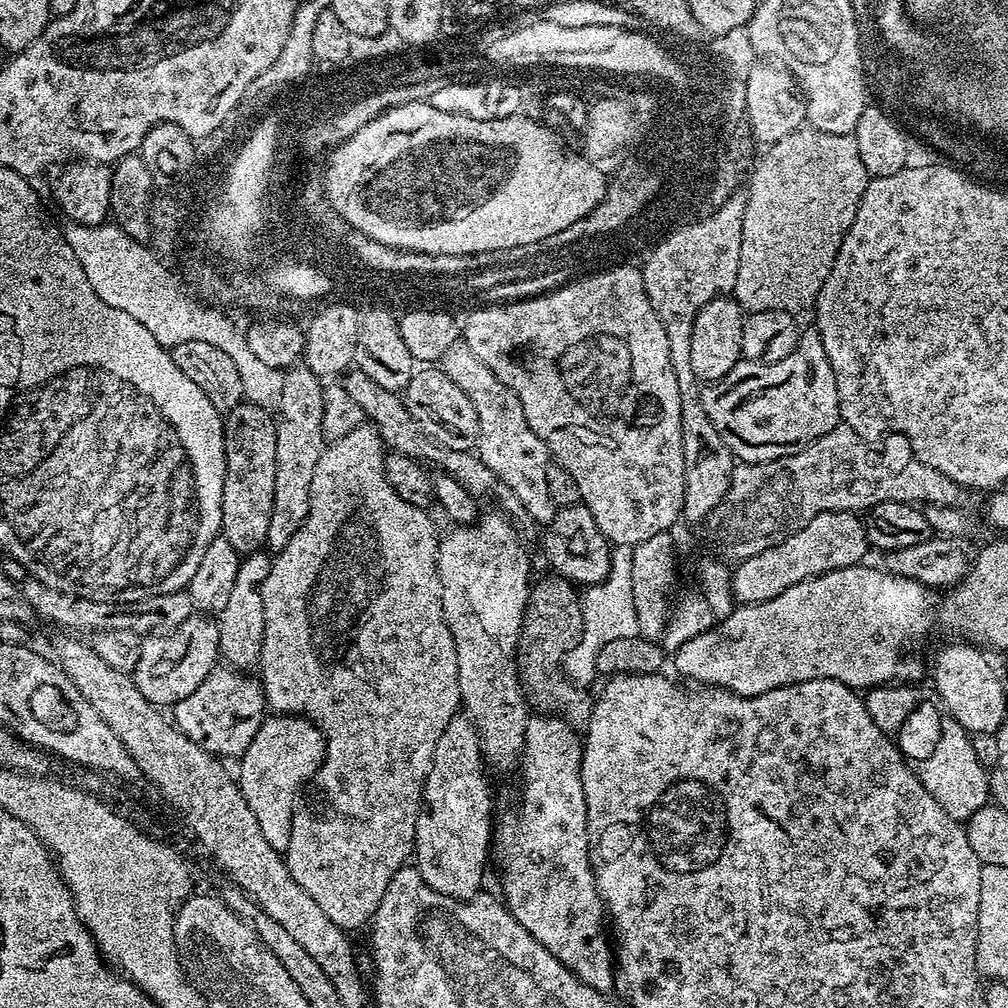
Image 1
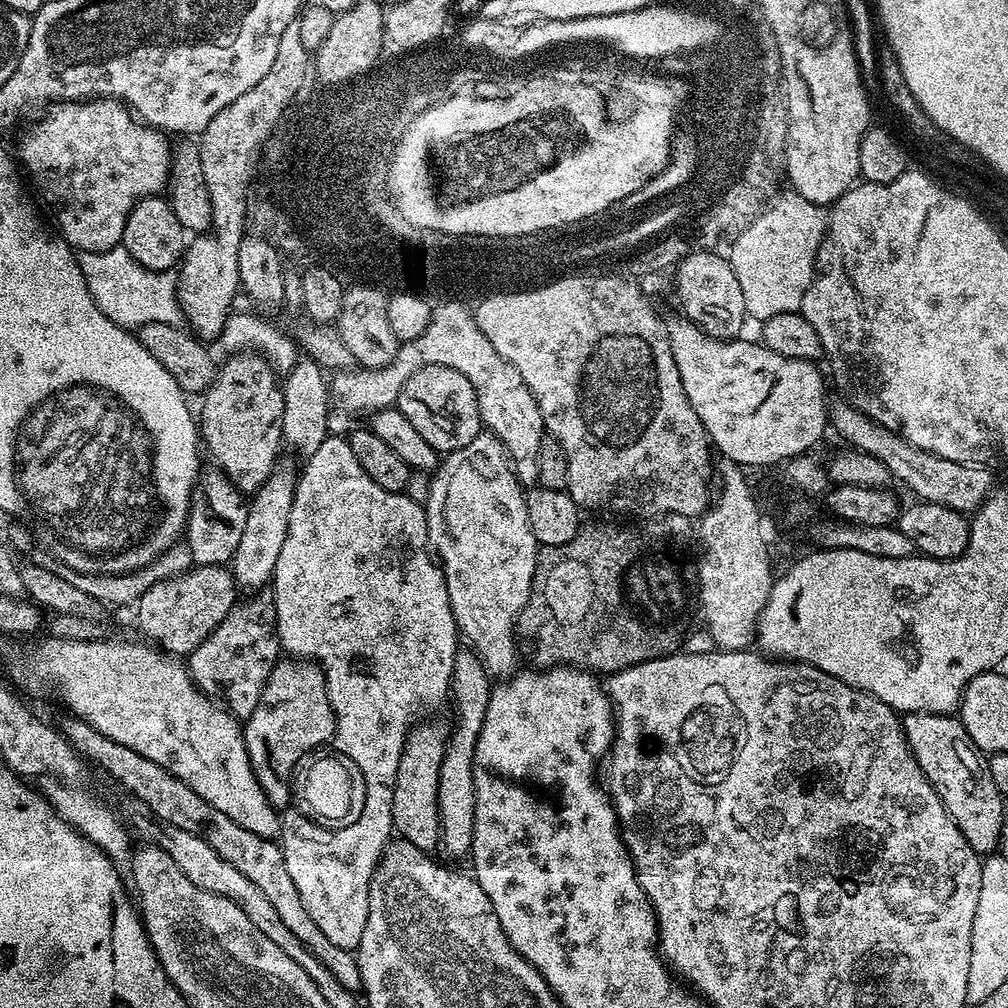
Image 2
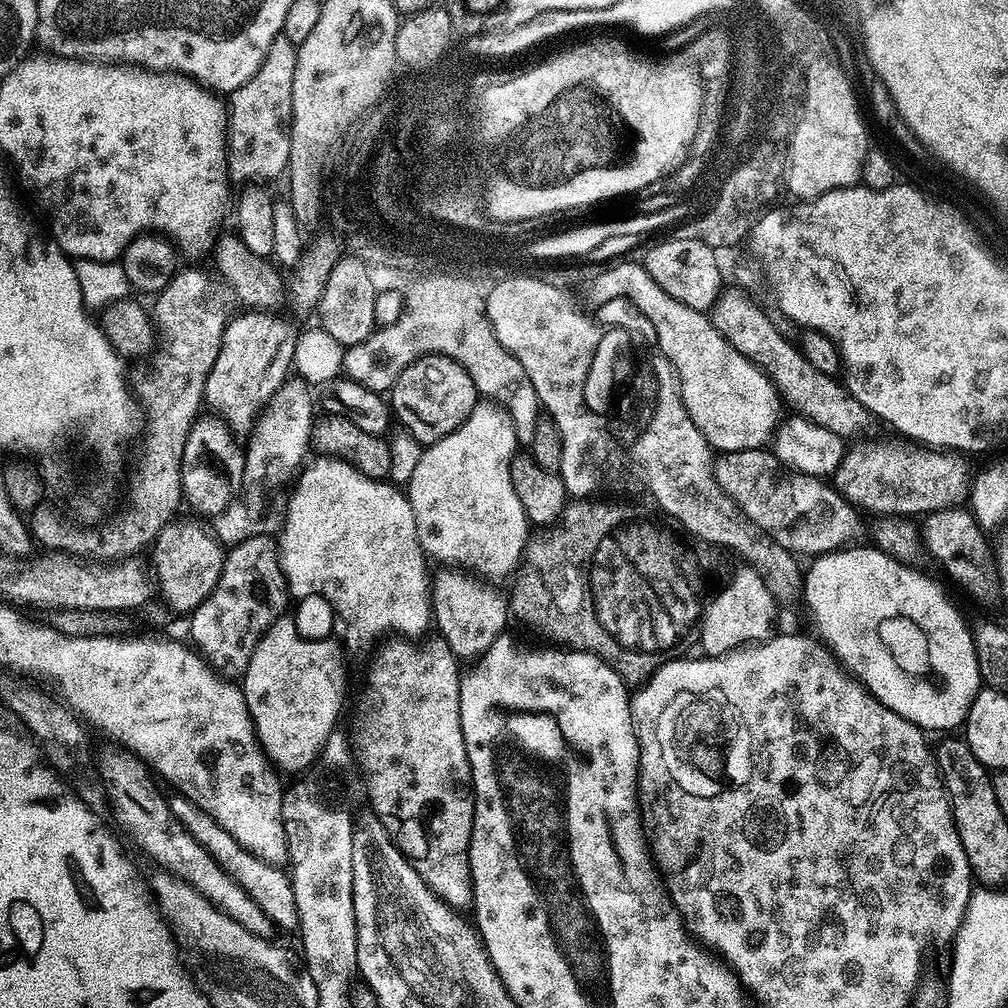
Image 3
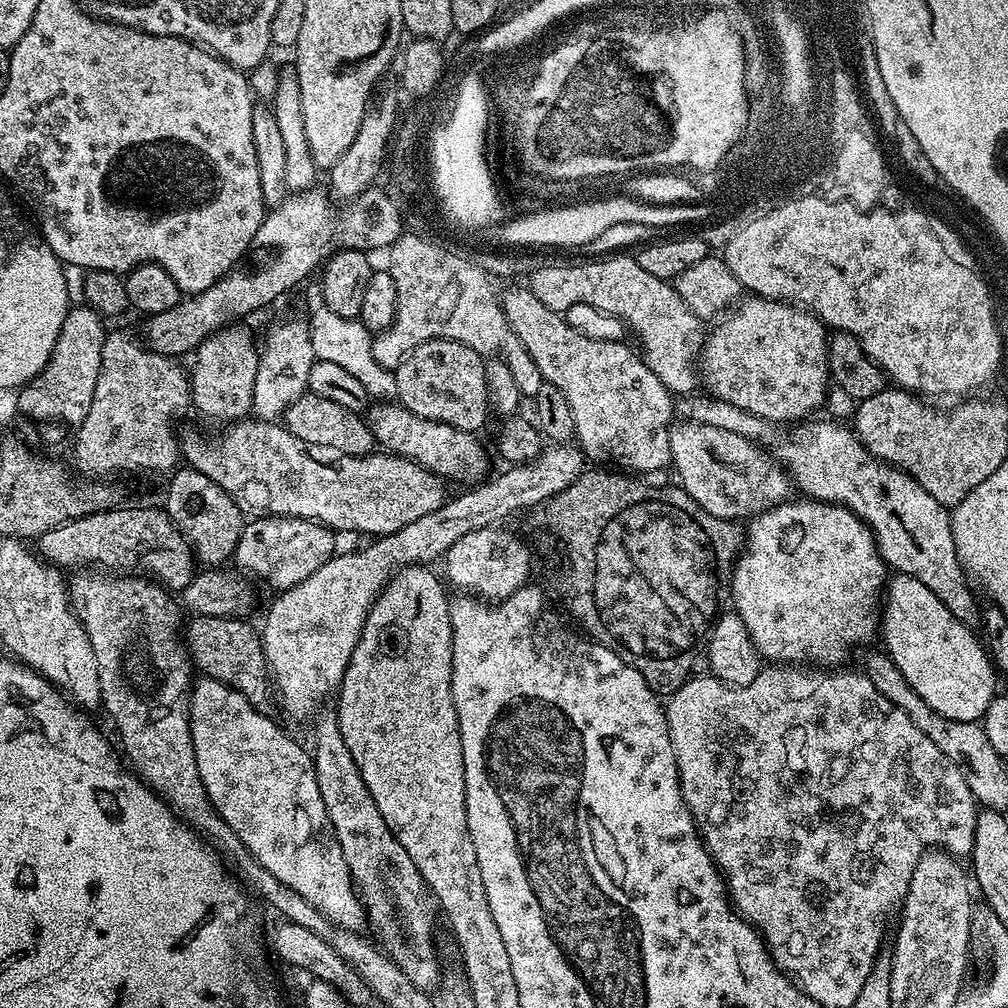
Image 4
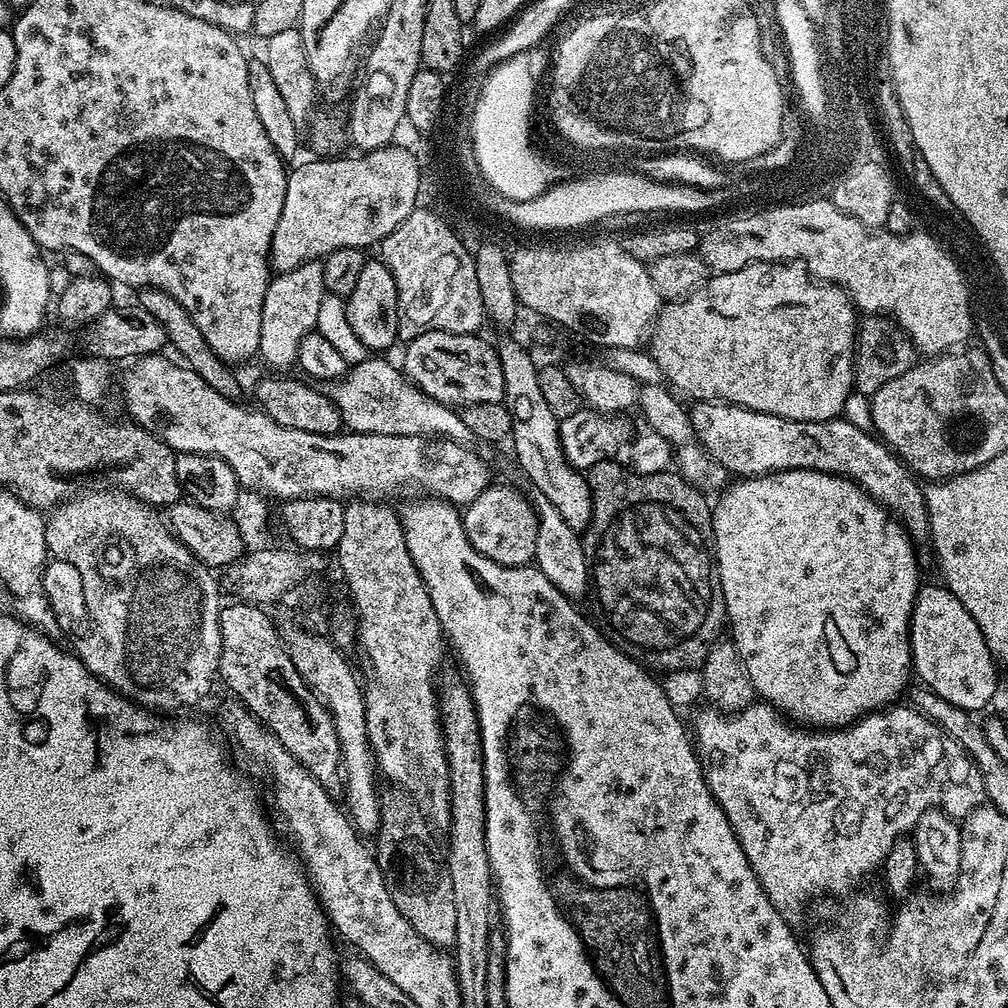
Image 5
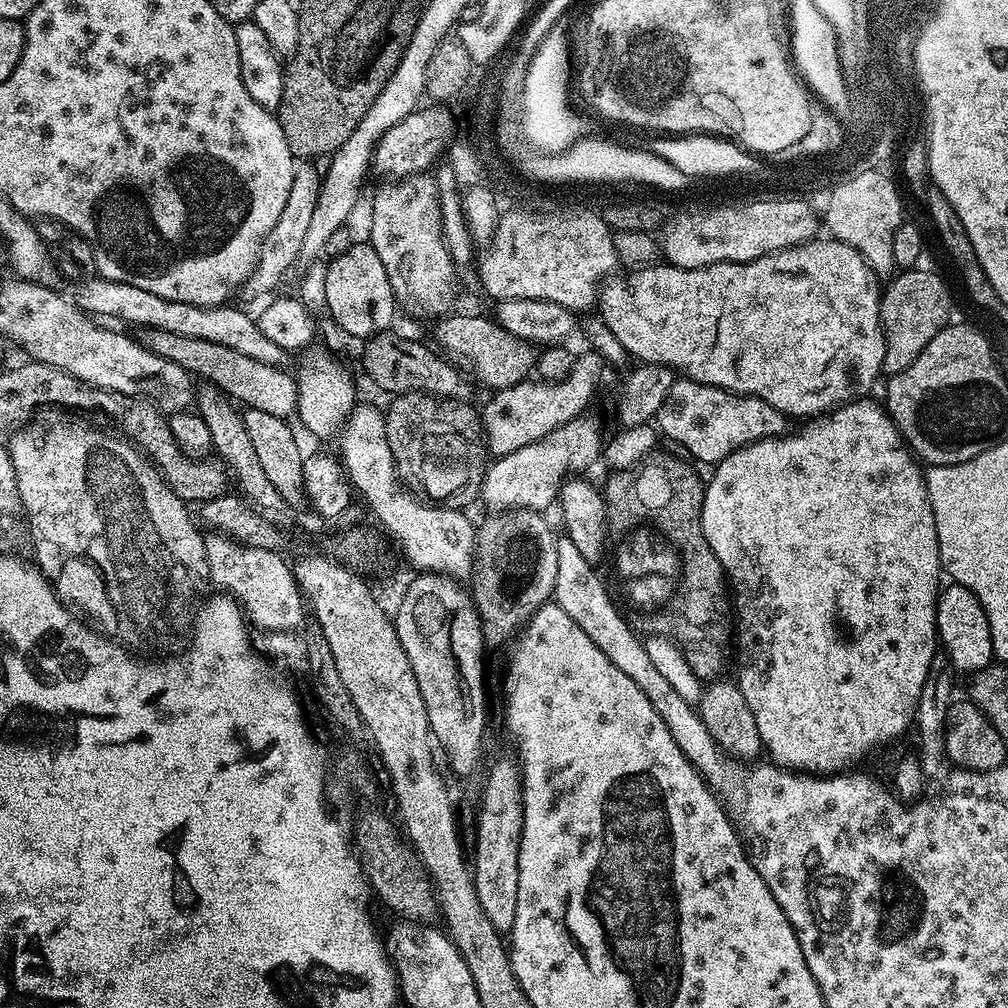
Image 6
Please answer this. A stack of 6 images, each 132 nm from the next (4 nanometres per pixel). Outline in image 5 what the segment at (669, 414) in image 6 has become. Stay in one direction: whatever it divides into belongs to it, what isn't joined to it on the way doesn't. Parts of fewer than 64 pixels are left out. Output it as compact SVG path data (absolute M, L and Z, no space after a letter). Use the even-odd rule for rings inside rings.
M719 400L695 401L691 405L690 413L693 432L700 447L721 463L730 474L747 478L764 476L767 472L801 468L828 472L831 476L843 476L854 481L862 491L870 493L882 507L887 508L903 524L913 541L929 539L928 507L921 481L917 479L912 469L871 431L863 432L858 425L851 424L850 421L844 420L845 418L822 422L798 422L790 418L778 418L778 414L762 414L758 410L750 410L737 404L726 404Z

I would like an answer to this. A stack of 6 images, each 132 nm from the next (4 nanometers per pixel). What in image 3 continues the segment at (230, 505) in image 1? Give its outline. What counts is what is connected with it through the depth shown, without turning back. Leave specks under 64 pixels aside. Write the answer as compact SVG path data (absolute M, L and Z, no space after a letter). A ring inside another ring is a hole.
M244 310L241 316L233 320L231 317L225 323L218 358L214 358L214 370L210 370L210 378L206 378L204 398L207 405L223 416L237 434L251 433L264 405L289 379L293 367L298 328L270 311Z

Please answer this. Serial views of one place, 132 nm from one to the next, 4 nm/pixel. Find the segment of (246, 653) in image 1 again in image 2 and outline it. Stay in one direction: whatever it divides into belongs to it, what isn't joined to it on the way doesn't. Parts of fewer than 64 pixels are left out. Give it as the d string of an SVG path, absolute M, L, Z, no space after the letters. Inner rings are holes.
M283 466L277 467L266 483L256 491L248 504L246 527L242 530L242 542L232 555L230 571L241 589L260 590L271 581L274 566L278 566L278 554L282 542L286 542L286 530L290 526L290 510L296 497L298 476Z

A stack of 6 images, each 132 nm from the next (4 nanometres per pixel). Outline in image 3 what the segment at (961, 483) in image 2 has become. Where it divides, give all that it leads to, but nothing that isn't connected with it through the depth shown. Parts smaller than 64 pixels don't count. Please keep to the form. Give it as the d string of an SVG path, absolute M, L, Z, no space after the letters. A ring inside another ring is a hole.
M732 286L729 292L728 289L721 291L710 309L712 325L724 335L730 346L734 346L734 350L738 350L752 364L763 369L775 386L779 399L787 407L789 404L795 413L840 437L859 437L859 432L867 426L868 420L870 421L870 413L864 409L862 402L855 400L837 377L814 370L803 351L793 341L792 345L776 329L775 322L747 295L751 296L736 286Z

